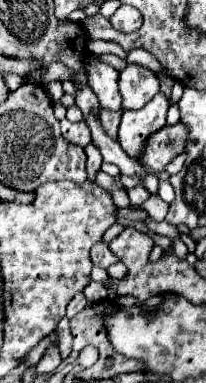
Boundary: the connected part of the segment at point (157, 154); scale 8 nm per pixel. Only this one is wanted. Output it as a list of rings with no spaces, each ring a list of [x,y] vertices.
[[[181,123],[173,127],[163,127],[159,133],[151,135],[151,141],[147,141],[147,149],[143,149],[143,161],[149,165],[155,173],[165,171],[165,165],[179,153],[183,153],[187,129],[181,127]]]

